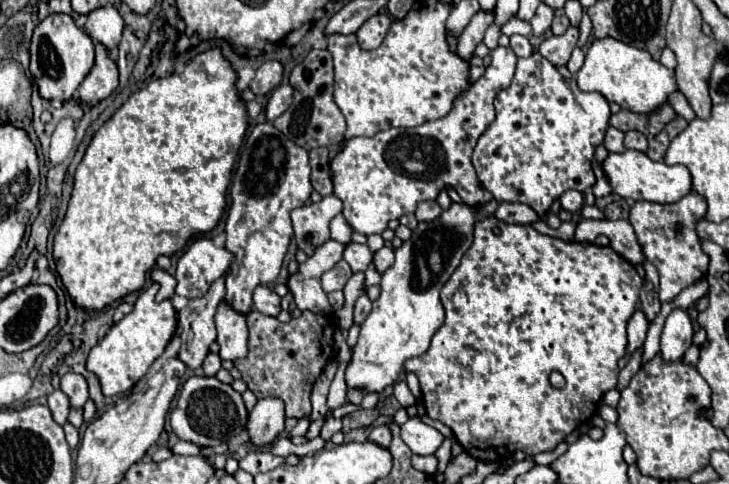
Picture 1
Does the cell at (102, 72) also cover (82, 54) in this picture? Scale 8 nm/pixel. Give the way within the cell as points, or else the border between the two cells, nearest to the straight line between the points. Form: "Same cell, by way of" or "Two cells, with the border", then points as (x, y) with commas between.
Two cells, with the border (76, 97), (80, 84), (82, 84), (84, 78), (86, 78), (86, 76), (90, 73), (90, 70), (92, 70), (92, 68), (94, 67), (96, 44)

